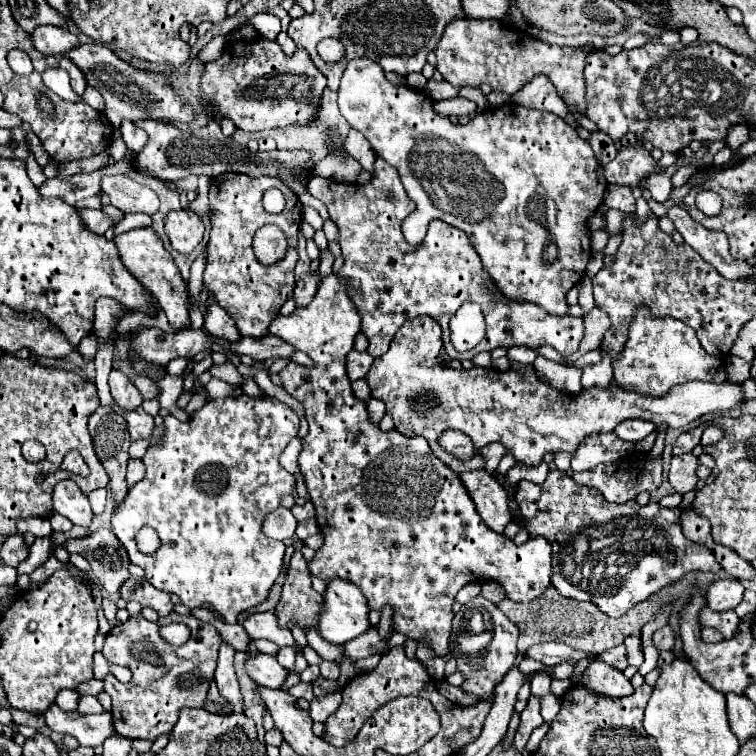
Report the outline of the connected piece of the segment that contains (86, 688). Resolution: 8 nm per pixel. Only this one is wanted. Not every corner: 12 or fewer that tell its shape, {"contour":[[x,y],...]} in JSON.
{"contour":[[89,680],[75,688],[79,694],[97,696],[103,690],[101,680]]}

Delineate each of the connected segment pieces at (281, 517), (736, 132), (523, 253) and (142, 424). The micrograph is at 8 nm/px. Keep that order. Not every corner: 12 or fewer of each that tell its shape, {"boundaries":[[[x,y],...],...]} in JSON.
{"boundaries":[[[289,508],[271,512],[263,534],[273,540],[293,538],[297,520]],[[733,126],[727,134],[731,152],[749,140],[747,126]],[[347,62],[339,110],[501,294],[567,314],[607,180],[553,112],[453,124]],[[141,406],[123,410],[131,440],[147,438],[153,416]]]}

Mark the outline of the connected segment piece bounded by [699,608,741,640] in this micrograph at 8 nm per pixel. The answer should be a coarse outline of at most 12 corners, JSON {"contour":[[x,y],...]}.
{"contour":[[703,608],[703,626],[717,628],[727,640],[735,638],[739,618],[733,610]]}

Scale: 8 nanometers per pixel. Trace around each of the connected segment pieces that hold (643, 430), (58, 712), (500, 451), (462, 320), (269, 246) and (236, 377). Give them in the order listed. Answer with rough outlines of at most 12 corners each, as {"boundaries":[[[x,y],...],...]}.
{"boundaries":[[[639,418],[615,428],[621,440],[639,442],[655,430],[655,424]],[[53,704],[47,728],[101,746],[115,734],[109,712],[85,716]],[[499,442],[483,446],[479,454],[485,458],[485,470],[497,470],[505,456]],[[465,302],[449,322],[457,352],[475,348],[486,333],[479,304]],[[277,226],[255,234],[255,256],[263,264],[277,262],[287,240]],[[227,362],[211,366],[213,378],[229,384],[243,384],[243,376],[237,368]]]}

